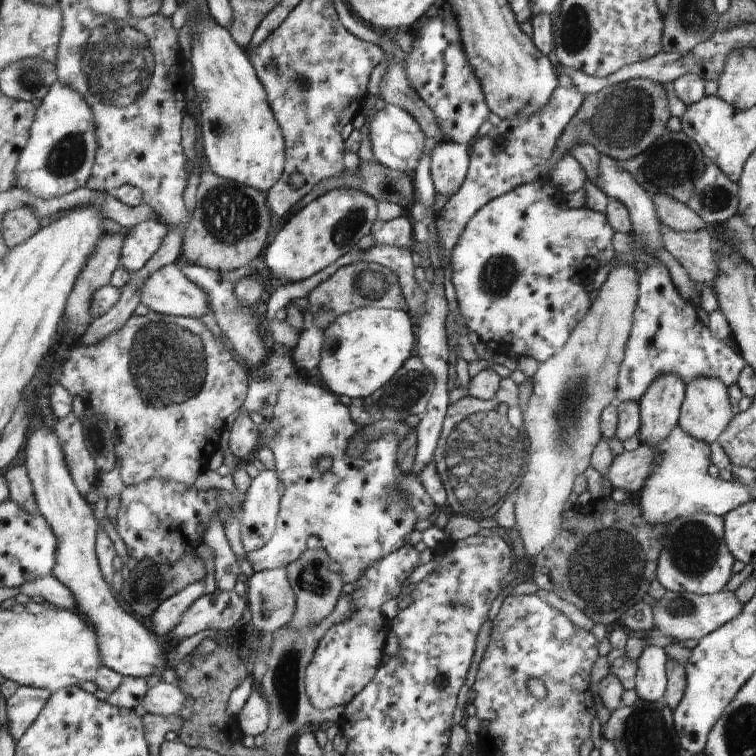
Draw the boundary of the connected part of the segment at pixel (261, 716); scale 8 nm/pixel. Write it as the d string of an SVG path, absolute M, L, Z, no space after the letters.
M253 689L238 715L242 730L249 739L263 734L269 728L268 707L269 704L266 704L266 700L258 694L257 689Z

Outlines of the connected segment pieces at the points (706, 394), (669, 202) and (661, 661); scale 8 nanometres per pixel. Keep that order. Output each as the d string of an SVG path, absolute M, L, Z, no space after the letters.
M714 376L698 377L688 383L678 425L680 429L706 444L712 444L718 441L718 437L726 430L730 420L732 420L732 410L728 402L728 390L721 379L714 378Z
M654 194L653 201L657 205L657 215L662 224L676 232L696 232L700 228L709 228L704 220L685 204L674 200L666 194Z
M646 645L637 658L638 672L635 676L635 690L642 700L662 701L666 692L666 664L669 660L662 647Z

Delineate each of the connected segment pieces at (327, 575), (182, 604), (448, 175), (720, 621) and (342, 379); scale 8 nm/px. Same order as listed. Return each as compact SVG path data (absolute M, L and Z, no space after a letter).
M324 548L316 550L306 549L297 561L287 566L288 580L295 594L296 610L294 616L289 622L293 628L306 628L314 626L320 620L324 620L338 602L340 590L342 590L342 581L336 572L330 570L330 557Z
M205 580L202 582L195 582L188 584L180 592L174 594L173 597L168 598L162 602L152 614L151 630L154 630L156 638L166 638L166 635L182 618L182 614L204 595L204 588L206 588Z
M440 140L430 147L430 166L436 194L452 197L468 176L471 160L465 145Z
M666 591L660 600L652 606L652 620L654 628L664 636L675 640L690 640L708 636L728 621L742 612L744 606L738 602L736 595L731 591L722 591L720 594L699 595L691 592Z
M360 307L349 313L341 314L328 329L324 329L324 344L320 352L318 370L324 380L324 384L337 396L342 394L354 400L366 398L376 392L380 386L384 386L412 356L415 350L414 344L417 338L412 330L412 320L408 318L408 312L396 309L377 309L376 307Z

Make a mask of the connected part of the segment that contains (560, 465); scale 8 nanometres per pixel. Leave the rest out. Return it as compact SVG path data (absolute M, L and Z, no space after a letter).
M633 251L626 254L617 252L616 266L606 276L599 288L593 308L578 322L569 337L568 344L548 361L538 364L531 377L533 391L528 401L528 408L523 412L522 431L527 441L528 467L517 488L518 497L514 502L514 528L519 532L525 549L526 558L534 560L558 536L564 512L564 502L572 494L572 482L590 466L590 456L598 440L602 438L601 414L610 404L615 403L617 381L620 379L621 362L625 358L625 349L632 335L633 313L636 312L640 283L638 275L640 265Z

